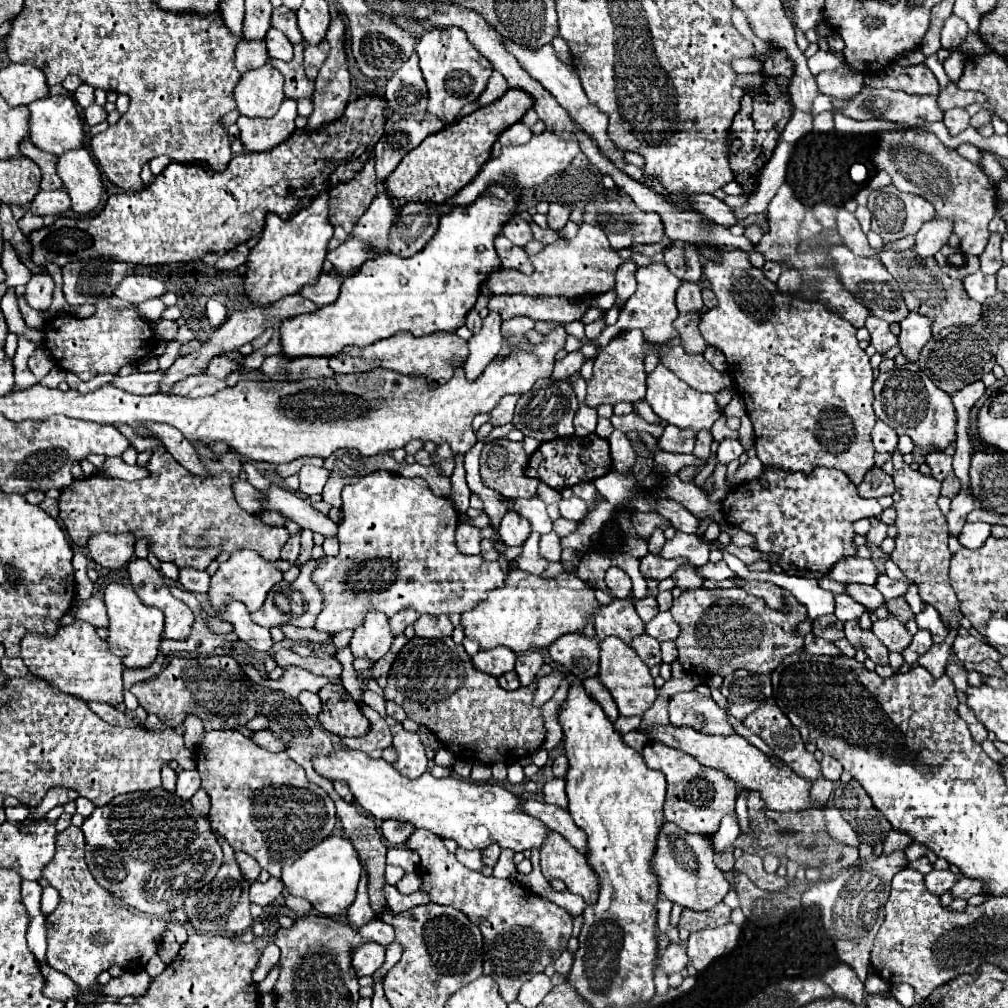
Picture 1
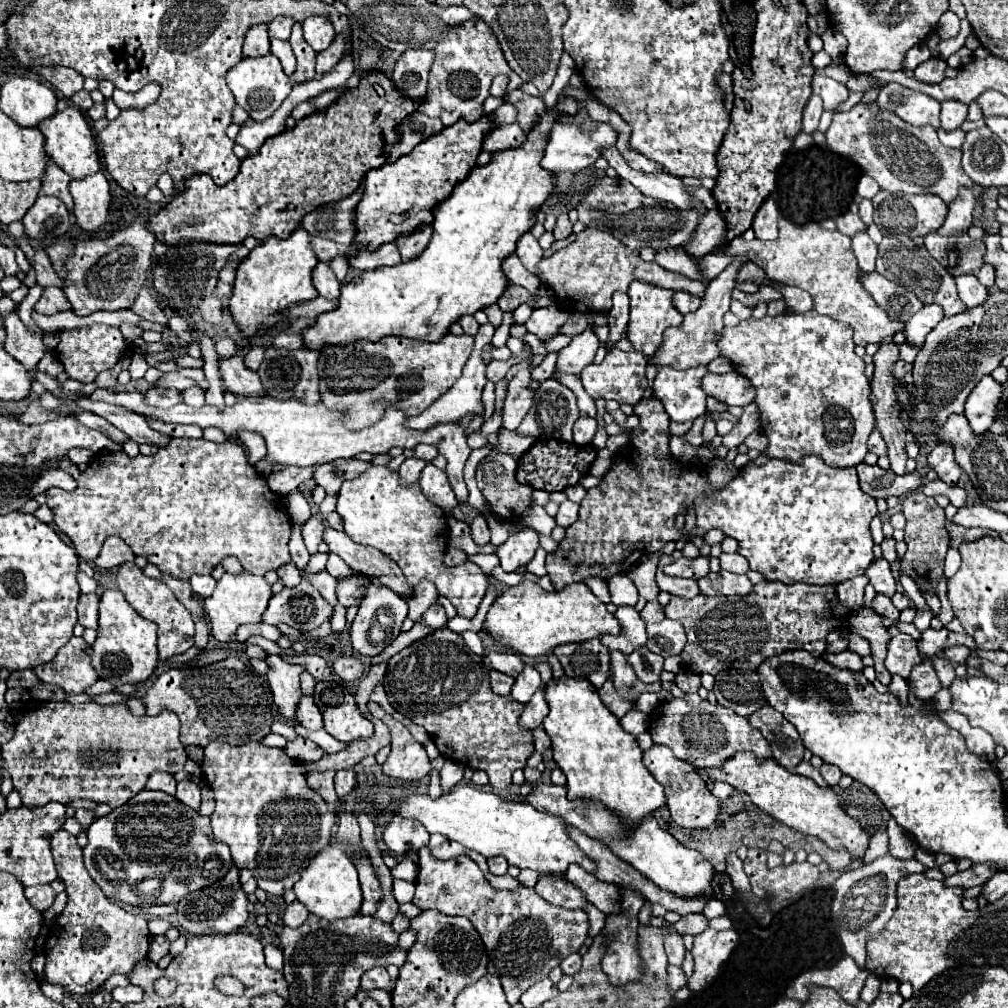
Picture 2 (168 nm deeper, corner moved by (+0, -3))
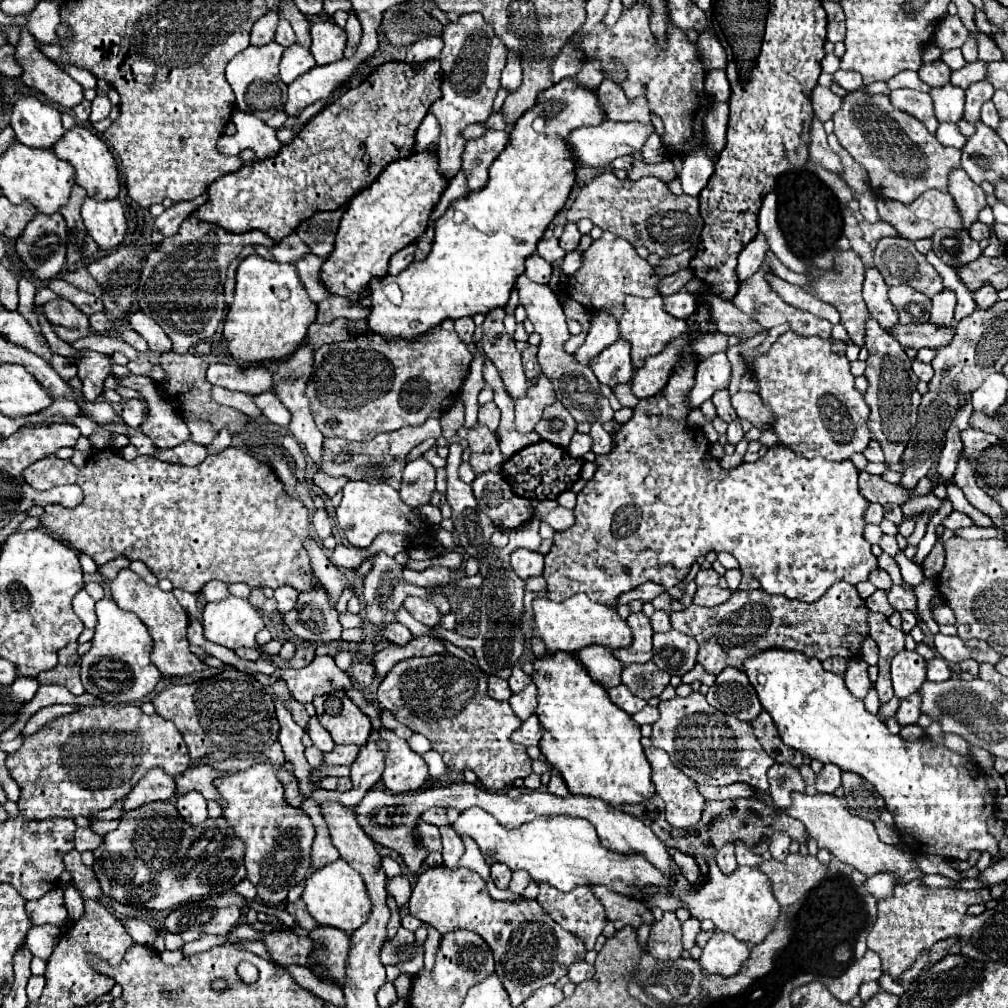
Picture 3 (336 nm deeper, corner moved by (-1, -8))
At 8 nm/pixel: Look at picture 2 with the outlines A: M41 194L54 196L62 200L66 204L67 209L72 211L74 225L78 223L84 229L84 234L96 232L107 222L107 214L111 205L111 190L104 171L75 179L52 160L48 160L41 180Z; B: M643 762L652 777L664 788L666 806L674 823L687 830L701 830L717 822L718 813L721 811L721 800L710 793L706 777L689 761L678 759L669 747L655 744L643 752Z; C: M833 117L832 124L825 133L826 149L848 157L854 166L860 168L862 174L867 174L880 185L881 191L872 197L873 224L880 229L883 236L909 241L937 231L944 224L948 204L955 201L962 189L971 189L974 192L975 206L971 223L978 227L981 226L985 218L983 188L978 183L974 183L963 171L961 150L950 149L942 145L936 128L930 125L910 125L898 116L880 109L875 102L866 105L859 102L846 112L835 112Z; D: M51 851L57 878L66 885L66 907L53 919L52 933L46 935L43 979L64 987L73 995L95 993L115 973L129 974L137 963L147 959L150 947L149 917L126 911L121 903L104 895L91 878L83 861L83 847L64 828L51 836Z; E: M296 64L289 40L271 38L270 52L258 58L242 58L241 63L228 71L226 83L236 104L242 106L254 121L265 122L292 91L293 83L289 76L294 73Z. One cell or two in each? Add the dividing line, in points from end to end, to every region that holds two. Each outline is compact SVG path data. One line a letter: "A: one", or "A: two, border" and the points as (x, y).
A: two, border (73, 178), (67, 185), (72, 198), (72, 210)
B: one
C: two, border (881, 190), (906, 193), (929, 192), (935, 194), (947, 204)
D: one
E: two, border (269, 52), (279, 61), (282, 70), (288, 76)

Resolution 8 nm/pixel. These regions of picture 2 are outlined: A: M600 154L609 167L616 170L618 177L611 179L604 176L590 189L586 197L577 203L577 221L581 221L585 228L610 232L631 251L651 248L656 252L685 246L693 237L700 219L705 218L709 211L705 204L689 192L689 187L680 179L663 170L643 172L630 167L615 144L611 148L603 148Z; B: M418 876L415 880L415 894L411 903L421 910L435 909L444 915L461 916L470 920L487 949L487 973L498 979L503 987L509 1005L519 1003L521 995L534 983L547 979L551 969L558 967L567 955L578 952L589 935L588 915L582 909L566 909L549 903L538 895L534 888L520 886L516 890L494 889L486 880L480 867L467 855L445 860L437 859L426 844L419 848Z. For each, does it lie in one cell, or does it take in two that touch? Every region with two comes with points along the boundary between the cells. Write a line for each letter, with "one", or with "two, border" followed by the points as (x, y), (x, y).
A: two, border (617, 178), (623, 178), (646, 195), (669, 202), (679, 209), (691, 209), (699, 219)
B: one

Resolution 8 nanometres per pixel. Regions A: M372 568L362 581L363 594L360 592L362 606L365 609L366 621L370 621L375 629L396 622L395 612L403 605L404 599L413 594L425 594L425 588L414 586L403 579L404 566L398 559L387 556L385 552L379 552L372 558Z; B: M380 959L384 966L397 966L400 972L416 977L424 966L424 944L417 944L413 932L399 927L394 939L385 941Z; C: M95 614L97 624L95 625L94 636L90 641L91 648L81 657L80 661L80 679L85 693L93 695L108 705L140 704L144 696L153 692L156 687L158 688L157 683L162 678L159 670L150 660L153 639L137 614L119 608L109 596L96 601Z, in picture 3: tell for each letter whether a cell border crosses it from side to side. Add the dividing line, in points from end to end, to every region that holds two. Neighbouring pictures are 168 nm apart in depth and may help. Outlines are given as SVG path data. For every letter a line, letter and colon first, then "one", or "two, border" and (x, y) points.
A: one
B: one
C: one

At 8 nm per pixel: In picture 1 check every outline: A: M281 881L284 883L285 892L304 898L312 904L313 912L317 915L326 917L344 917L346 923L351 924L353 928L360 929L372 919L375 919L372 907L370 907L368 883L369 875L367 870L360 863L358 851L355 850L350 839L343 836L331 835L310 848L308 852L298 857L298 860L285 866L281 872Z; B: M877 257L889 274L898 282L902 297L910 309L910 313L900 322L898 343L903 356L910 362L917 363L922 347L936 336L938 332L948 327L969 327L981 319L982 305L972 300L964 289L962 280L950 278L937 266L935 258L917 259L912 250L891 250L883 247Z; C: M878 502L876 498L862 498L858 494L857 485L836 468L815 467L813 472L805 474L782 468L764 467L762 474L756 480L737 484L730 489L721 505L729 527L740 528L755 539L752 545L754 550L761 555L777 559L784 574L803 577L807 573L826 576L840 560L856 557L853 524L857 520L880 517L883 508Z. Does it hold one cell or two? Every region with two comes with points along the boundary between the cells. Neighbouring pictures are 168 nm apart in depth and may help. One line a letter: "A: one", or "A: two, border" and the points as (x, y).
A: two, border (364, 868), (360, 872), (353, 902), (346, 909), (345, 916)
B: two, border (910, 312), (915, 311), (925, 315), (932, 324), (932, 334)
C: one

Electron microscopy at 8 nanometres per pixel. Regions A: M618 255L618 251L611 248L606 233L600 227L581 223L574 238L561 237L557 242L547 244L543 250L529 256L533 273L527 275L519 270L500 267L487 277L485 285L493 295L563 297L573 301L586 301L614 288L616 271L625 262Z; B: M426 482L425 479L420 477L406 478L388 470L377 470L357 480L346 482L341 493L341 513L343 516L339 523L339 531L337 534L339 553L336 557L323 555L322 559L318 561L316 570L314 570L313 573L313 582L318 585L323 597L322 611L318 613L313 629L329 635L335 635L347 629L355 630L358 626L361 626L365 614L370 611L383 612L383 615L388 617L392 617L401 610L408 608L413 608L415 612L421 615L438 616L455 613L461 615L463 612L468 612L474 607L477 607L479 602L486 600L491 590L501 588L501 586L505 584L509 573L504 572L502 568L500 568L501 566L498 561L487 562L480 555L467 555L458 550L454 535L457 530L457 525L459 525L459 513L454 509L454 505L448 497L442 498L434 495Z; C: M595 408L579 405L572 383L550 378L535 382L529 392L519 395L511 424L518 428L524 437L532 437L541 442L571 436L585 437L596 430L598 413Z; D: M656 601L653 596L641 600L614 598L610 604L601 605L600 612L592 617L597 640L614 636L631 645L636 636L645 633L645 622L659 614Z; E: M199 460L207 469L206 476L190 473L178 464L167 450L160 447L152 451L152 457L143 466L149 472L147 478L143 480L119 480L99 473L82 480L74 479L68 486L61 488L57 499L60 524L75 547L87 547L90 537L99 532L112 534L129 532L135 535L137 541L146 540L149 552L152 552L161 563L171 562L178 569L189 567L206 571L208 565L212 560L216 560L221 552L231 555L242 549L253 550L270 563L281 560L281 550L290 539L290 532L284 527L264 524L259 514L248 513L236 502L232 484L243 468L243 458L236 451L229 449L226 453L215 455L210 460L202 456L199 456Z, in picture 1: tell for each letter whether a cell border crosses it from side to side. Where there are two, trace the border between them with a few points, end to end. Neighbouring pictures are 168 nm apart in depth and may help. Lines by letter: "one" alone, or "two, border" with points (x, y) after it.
A: one
B: one
C: two, border (579, 405), (572, 419), (575, 434)
D: two, border (633, 600), (635, 612), (644, 623)
E: one

